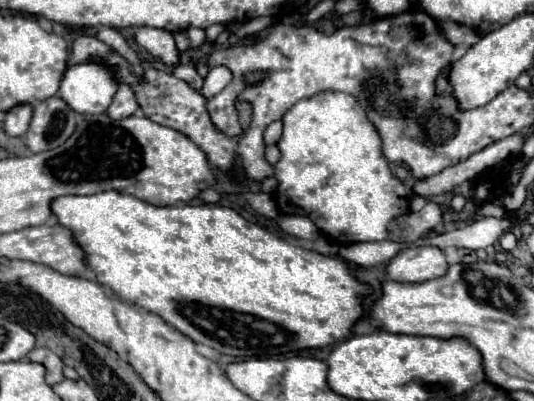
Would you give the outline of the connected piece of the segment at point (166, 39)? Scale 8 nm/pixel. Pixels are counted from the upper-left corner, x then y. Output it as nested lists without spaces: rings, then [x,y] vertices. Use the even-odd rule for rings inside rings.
[[[140,27],[136,31],[136,43],[168,67],[174,67],[180,61],[180,51],[176,47],[176,41],[174,41],[172,33],[166,31],[166,29]]]

